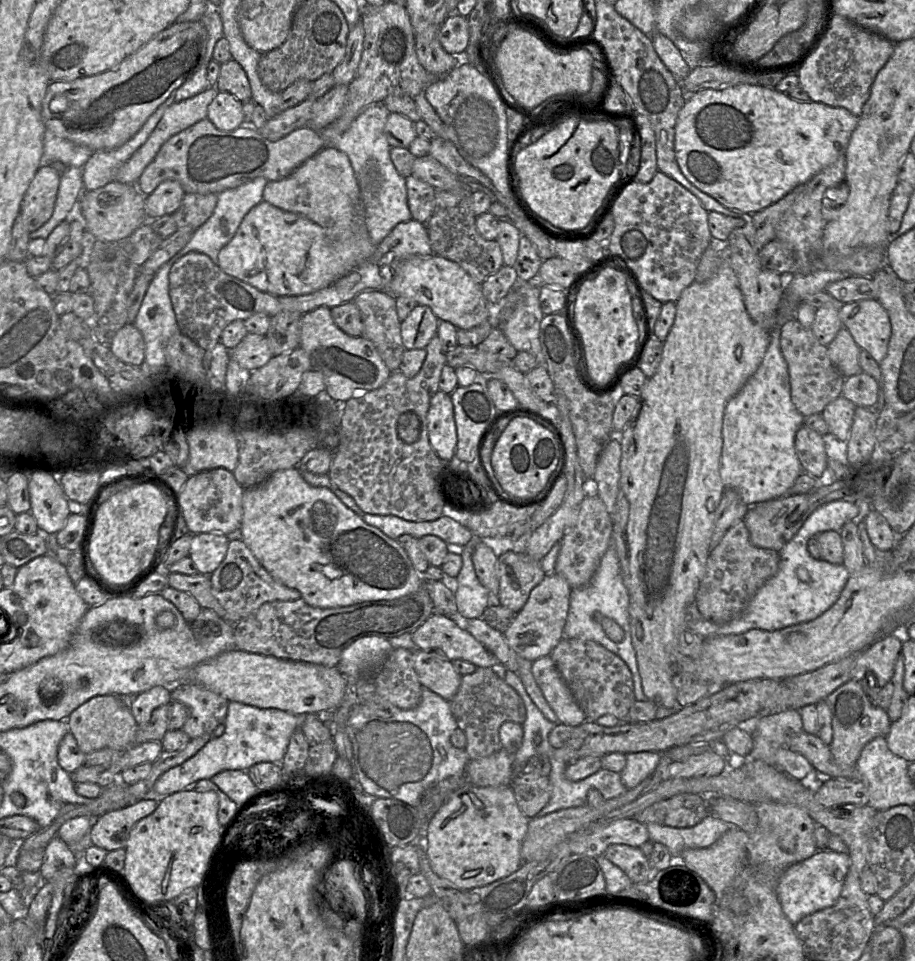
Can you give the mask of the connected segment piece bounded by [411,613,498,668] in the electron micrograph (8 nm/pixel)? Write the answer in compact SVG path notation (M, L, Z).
M433 613L411 634L413 642L420 650L441 651L450 661L465 660L477 668L491 668L495 662L498 662L455 617Z

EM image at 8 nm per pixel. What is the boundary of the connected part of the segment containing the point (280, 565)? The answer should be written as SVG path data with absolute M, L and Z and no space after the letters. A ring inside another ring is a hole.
M297 468L276 471L264 482L253 488L244 489L242 497L243 517L241 523L242 541L253 553L265 570L280 584L300 592L301 598L311 607L328 609L347 607L357 603L393 600L416 592L423 584L423 576L413 567L404 548L376 527L370 526L363 519L347 508L329 489L309 485Z

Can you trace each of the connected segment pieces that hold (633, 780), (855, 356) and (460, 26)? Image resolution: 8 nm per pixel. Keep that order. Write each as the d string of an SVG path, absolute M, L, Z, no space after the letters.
M649 751L625 754L626 765L619 774L627 790L636 787L654 772L660 761L661 754Z
M845 327L839 330L836 337L827 346L831 362L845 378L862 372L859 364L860 350L851 333Z
M451 13L440 26L439 41L446 52L461 57L469 42L467 17Z

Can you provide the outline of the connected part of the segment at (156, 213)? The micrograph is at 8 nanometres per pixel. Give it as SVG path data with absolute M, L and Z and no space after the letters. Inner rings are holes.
M174 180L160 183L145 197L145 211L149 220L165 215L173 215L180 207L185 196L183 187Z

